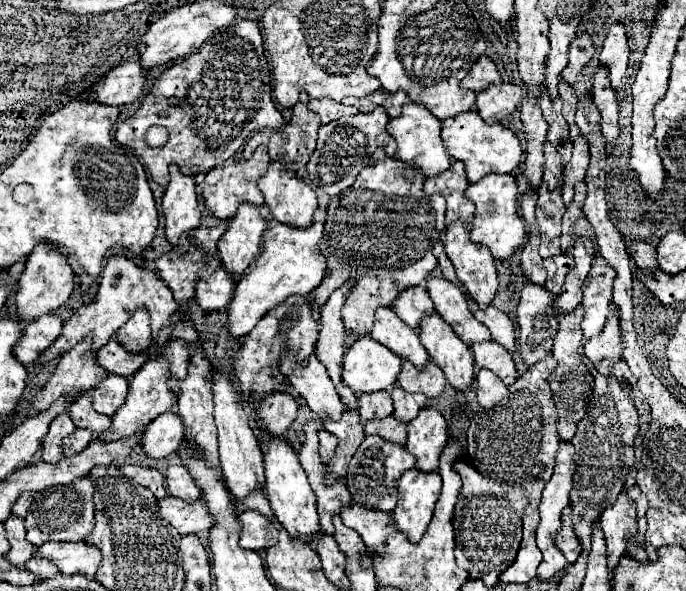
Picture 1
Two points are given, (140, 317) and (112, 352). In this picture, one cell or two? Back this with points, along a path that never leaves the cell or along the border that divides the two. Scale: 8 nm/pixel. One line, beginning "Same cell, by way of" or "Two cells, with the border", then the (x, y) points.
Two cells, with the border (115, 337), (119, 340), (119, 343), (126, 349), (126, 352), (132, 353), (133, 355), (135, 355), (135, 353), (144, 353), (145, 351), (148, 351)

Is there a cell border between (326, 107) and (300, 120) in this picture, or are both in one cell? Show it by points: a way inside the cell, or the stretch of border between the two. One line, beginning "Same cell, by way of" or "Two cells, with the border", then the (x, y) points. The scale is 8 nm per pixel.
Two cells, with the border (311, 99), (308, 102), (307, 107), (312, 112), (315, 112), (318, 116), (320, 116), (321, 125)

